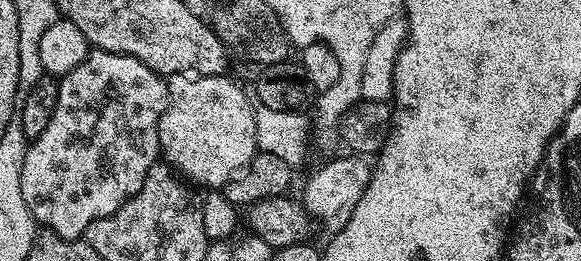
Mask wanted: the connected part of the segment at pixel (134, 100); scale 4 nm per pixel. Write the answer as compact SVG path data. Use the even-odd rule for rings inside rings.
M96 49L74 71L59 78L59 83L54 115L50 115L46 131L31 138L24 156L22 199L26 199L26 207L30 207L37 226L74 241L83 238L94 219L114 215L126 199L142 191L150 167L161 156L159 119L168 106L168 82L138 59Z

